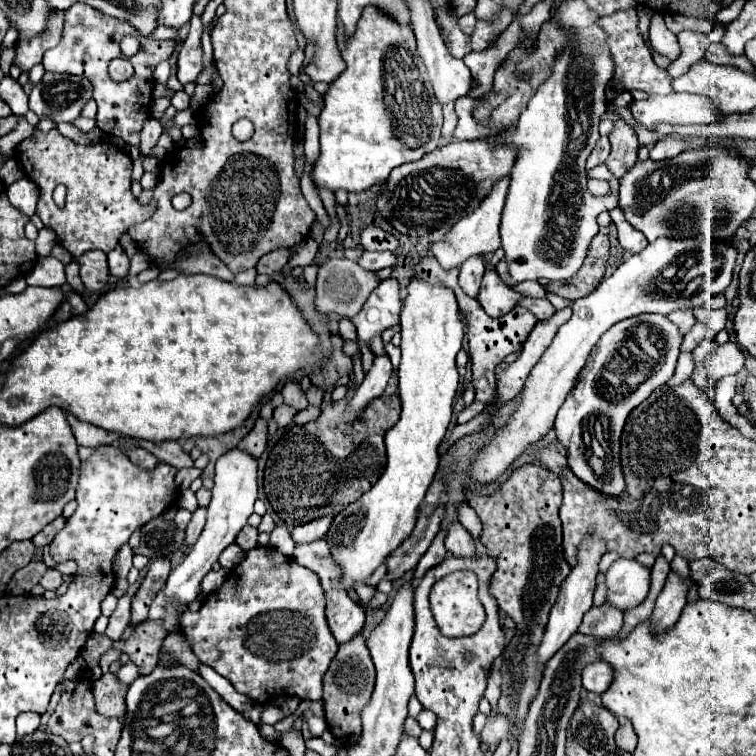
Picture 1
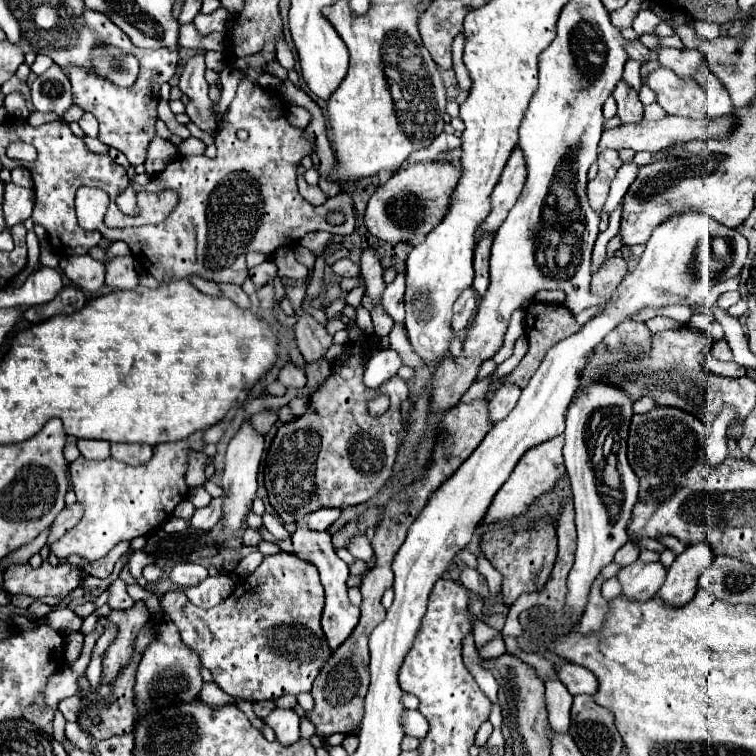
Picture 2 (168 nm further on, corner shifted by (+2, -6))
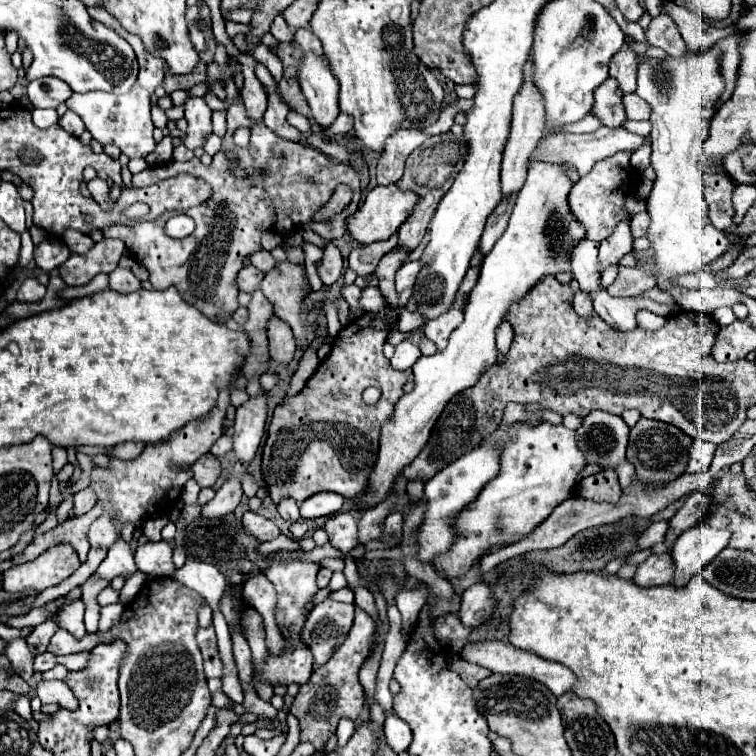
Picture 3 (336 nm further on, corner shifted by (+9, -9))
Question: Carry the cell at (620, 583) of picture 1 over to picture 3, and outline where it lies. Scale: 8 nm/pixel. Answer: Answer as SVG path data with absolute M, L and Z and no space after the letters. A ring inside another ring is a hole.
M652 554L648 560L638 564L634 574L634 584L652 588L652 586L664 586L670 584L670 578L674 574L674 562L670 554Z

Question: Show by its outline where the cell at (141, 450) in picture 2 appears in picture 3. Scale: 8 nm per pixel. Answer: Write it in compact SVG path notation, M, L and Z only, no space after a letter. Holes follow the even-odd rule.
M124 442L118 444L110 450L110 458L118 458L118 460L134 460L142 454L144 444L142 442Z

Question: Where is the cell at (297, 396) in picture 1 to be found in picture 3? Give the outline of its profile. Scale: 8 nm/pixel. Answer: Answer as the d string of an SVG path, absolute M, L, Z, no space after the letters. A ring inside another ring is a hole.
M274 318L268 326L268 342L270 342L270 358L278 366L288 366L296 352L292 330L286 328L282 320Z

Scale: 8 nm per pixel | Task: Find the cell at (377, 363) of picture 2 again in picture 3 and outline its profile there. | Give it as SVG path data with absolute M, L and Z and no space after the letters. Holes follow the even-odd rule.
M402 340L398 346L396 346L396 352L394 356L390 358L390 366L394 370L408 370L416 364L416 360L422 356L420 348L408 340Z

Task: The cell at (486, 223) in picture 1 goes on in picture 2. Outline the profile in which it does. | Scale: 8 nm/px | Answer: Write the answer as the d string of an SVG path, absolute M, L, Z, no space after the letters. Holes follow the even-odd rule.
M513 149L511 157L503 169L503 175L491 193L493 209L491 209L489 217L483 221L477 237L481 237L485 231L493 233L493 231L497 231L497 227L501 227L501 223L505 221L505 215L511 211L513 203L521 195L523 185L525 185L525 157L521 157L521 151Z

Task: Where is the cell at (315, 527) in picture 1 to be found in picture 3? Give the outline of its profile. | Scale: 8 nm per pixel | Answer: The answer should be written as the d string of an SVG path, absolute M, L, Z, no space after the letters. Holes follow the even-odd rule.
M314 494L314 498L308 498L306 504L300 506L300 516L304 520L314 520L320 516L334 516L340 512L344 500L340 500L336 494Z

